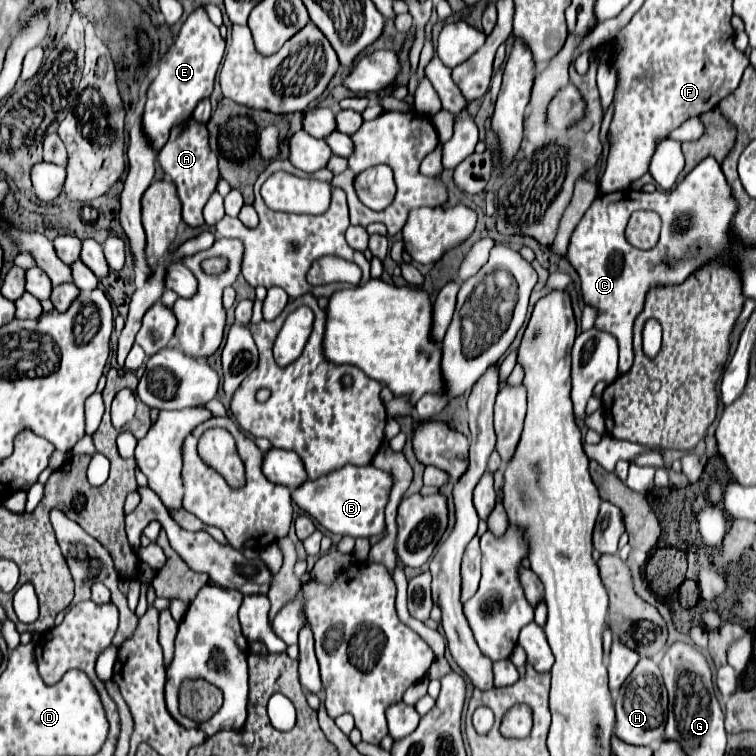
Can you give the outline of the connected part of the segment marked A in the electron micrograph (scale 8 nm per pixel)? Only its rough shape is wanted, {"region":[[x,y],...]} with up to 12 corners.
{"region":[[194,118],[158,152],[178,188],[182,218],[204,226],[218,184],[218,158]]}

